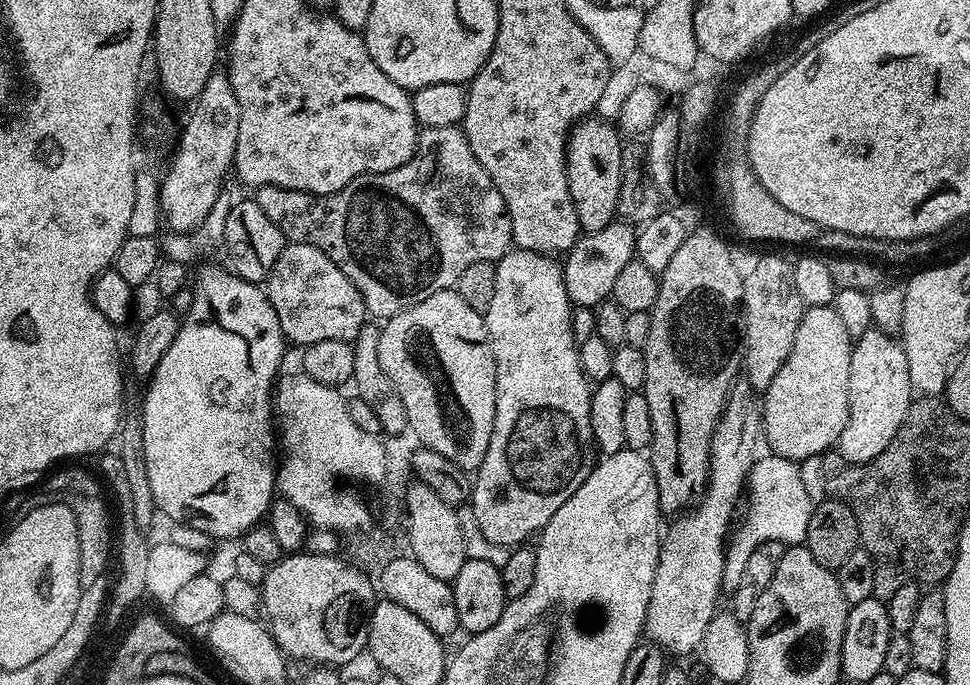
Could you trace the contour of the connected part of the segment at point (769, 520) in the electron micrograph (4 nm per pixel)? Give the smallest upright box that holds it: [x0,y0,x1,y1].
[721,452,815,595]

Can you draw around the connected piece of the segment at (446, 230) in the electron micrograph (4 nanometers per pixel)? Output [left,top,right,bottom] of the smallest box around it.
[254,127,514,318]

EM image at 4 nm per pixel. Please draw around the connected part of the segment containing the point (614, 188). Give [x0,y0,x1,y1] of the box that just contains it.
[568,118,622,233]

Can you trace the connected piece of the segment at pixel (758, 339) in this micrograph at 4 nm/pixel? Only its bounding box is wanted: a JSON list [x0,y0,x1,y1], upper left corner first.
[742,256,806,392]

